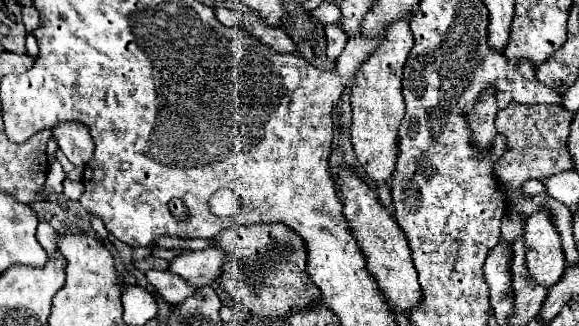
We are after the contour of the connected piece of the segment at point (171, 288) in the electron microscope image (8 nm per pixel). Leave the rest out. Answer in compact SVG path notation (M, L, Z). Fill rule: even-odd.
M148 270L146 280L154 286L154 294L158 294L168 304L178 304L196 292L194 286L184 282L180 276L170 274L168 270Z

